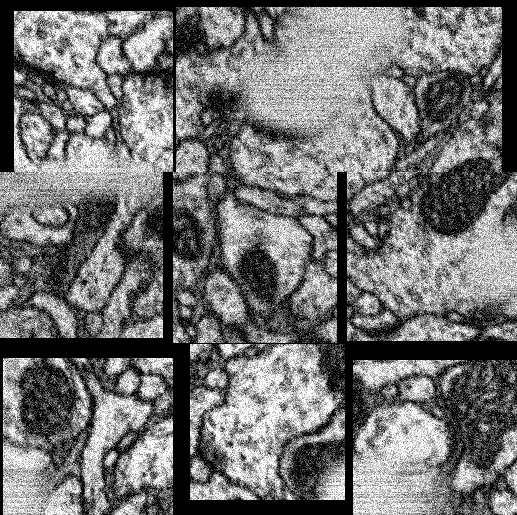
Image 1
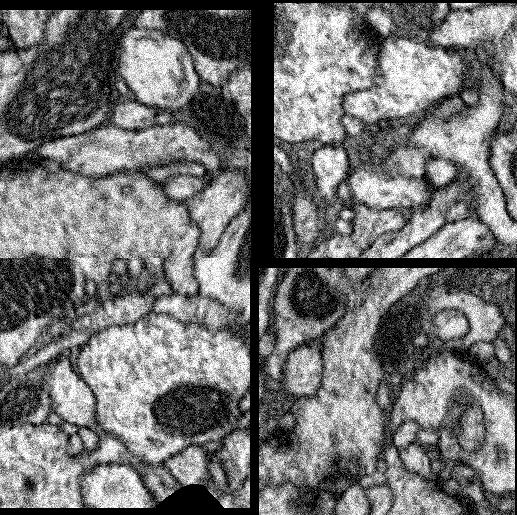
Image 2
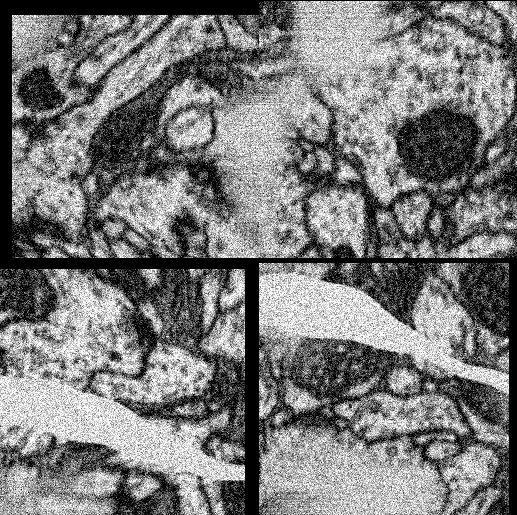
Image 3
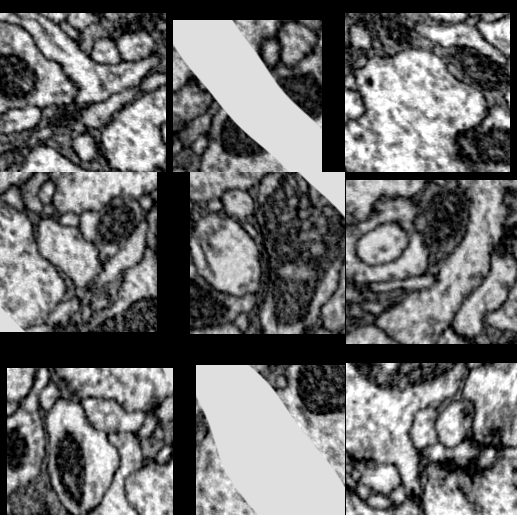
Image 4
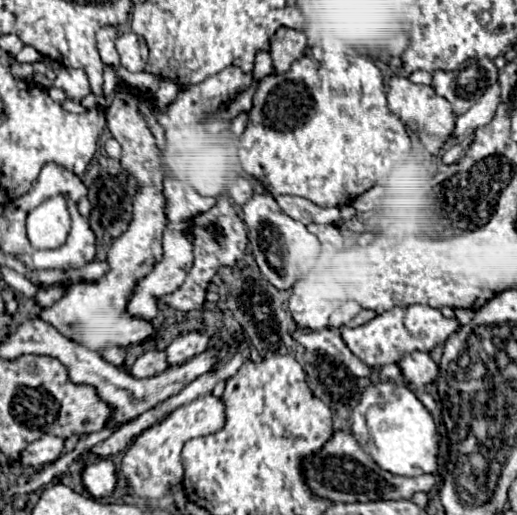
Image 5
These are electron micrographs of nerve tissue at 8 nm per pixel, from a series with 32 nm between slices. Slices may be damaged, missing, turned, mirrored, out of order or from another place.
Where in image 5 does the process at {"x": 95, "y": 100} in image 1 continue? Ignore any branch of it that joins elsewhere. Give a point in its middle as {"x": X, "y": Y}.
{"x": 76, "y": 83}

